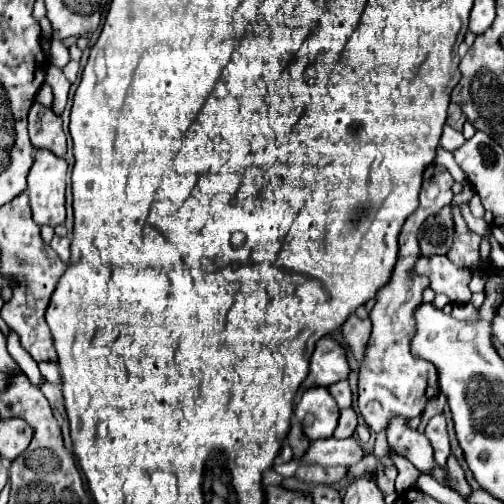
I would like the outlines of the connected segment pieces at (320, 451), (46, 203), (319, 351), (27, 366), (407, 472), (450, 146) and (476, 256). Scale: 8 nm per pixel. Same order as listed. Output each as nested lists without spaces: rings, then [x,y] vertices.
[[[330,437],[330,439],[314,441],[300,463],[354,467],[364,457],[366,457],[366,453],[354,437],[348,437],[348,439],[342,439],[342,441]]]
[[[36,149],[34,165],[28,173],[28,195],[32,215],[38,225],[56,227],[64,223],[66,171],[68,165],[62,157],[52,155],[48,149]]]
[[[322,337],[316,343],[316,349],[310,359],[310,373],[302,387],[320,387],[332,385],[346,379],[350,373],[344,347],[332,337]]]
[[[10,331],[10,335],[6,337],[6,341],[8,341],[6,349],[8,349],[10,357],[12,357],[12,359],[18,363],[18,367],[28,375],[28,379],[30,379],[34,385],[38,385],[40,379],[42,379],[42,375],[40,375],[40,371],[38,371],[38,365],[36,365],[36,361],[20,347],[18,335],[16,335],[14,331]]]
[[[390,449],[388,457],[394,461],[396,469],[398,469],[398,477],[396,477],[396,491],[398,493],[405,493],[408,489],[415,487],[416,479],[420,477],[420,471],[402,455],[396,455],[394,449]]]
[[[444,127],[444,133],[442,133],[442,139],[440,139],[440,145],[444,147],[444,149],[448,149],[448,151],[456,151],[460,145],[464,143],[464,137],[462,137],[462,133],[458,133],[458,131],[454,131],[452,127]]]
[[[460,207],[452,209],[454,213],[454,223],[456,223],[456,239],[452,249],[448,251],[448,259],[456,265],[456,267],[472,267],[474,263],[480,261],[480,253],[478,253],[478,245],[480,245],[480,237],[476,233],[472,233],[460,213]]]

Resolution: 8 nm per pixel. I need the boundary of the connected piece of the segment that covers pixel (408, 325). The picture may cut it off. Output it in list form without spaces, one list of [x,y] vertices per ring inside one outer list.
[[[430,165],[424,171],[422,181],[422,193],[420,193],[420,207],[416,213],[412,213],[402,231],[400,231],[400,251],[398,261],[394,265],[390,281],[378,291],[376,305],[370,311],[372,319],[372,335],[364,351],[364,361],[360,365],[358,375],[358,407],[360,413],[370,427],[370,431],[380,433],[388,425],[390,417],[404,415],[404,417],[416,417],[424,411],[427,401],[439,393],[438,372],[436,367],[420,357],[414,357],[410,351],[412,335],[416,333],[414,325],[414,309],[422,303],[422,291],[430,285],[428,277],[410,277],[412,265],[420,257],[418,247],[418,229],[420,225],[432,215],[438,213],[444,205],[452,203],[452,175],[442,165]]]

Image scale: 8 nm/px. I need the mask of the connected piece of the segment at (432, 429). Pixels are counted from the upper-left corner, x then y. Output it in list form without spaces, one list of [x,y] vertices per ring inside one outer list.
[[[436,415],[428,421],[424,435],[428,437],[432,449],[434,449],[434,459],[440,467],[446,467],[446,459],[450,455],[450,441],[448,441],[448,431],[446,431],[446,419],[444,415]]]

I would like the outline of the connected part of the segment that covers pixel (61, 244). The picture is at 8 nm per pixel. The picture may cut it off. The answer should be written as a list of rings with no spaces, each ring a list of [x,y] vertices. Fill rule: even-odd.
[[[54,235],[54,239],[50,241],[50,245],[60,255],[60,259],[66,263],[68,257],[70,257],[70,239],[68,237],[56,237]]]

